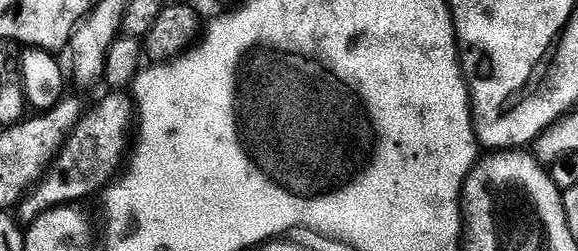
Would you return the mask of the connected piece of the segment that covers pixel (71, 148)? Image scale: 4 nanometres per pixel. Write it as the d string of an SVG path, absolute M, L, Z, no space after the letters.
M112 90L101 100L94 112L89 111L83 115L56 157L56 168L64 173L64 178L60 173L51 171L27 193L18 206L18 218L21 223L29 224L50 208L61 207L65 203L64 198L70 197L74 190L80 194L90 194L104 187L115 176L121 164L124 164L128 144L126 148L125 134L120 130L114 130L114 121L118 118L117 114L126 113L131 104L131 97L125 91Z

